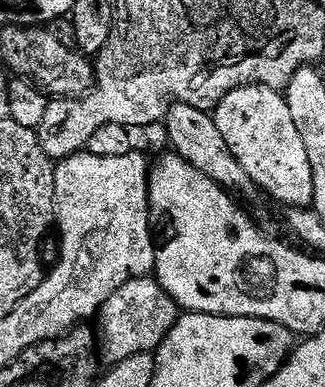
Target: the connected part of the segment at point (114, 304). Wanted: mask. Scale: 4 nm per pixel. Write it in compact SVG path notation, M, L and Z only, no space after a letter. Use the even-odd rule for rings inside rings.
M154 276L138 277L127 281L105 299L97 314L97 336L101 357L108 366L121 363L133 355L155 353L169 335L181 310L173 298L163 290Z

